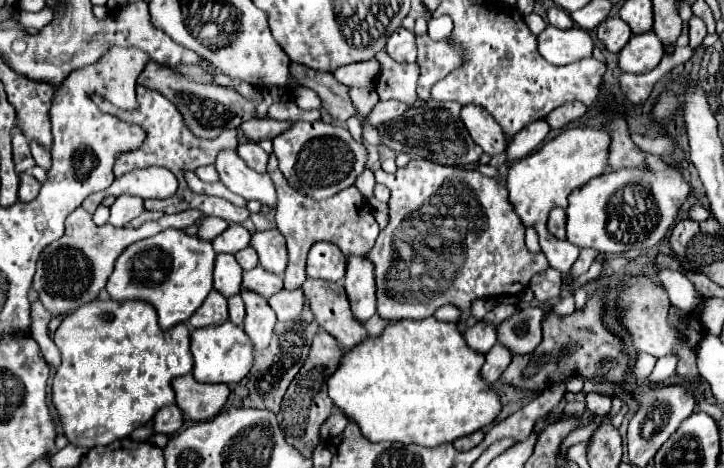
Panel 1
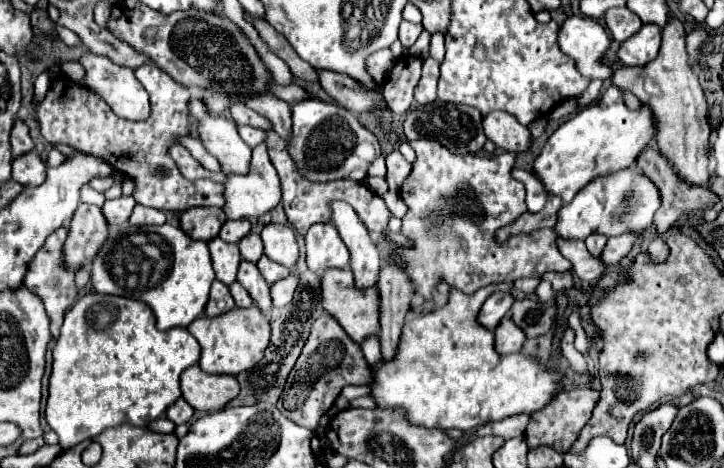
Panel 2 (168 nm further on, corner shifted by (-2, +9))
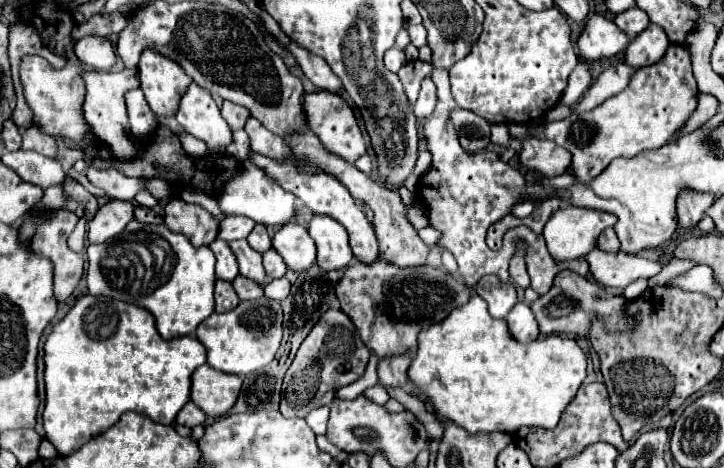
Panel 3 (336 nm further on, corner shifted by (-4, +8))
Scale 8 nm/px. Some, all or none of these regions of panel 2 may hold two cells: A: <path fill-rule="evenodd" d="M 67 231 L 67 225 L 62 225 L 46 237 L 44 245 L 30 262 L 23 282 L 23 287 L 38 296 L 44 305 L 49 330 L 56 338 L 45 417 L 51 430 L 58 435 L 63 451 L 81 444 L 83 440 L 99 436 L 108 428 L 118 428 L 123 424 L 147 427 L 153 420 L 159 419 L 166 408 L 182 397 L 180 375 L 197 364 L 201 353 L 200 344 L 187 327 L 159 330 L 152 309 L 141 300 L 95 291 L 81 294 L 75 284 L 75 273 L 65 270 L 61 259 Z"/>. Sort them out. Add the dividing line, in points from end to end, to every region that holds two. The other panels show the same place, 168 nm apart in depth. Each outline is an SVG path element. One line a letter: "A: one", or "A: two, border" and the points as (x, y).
A: two, border (80, 293), (65, 311), (57, 339)

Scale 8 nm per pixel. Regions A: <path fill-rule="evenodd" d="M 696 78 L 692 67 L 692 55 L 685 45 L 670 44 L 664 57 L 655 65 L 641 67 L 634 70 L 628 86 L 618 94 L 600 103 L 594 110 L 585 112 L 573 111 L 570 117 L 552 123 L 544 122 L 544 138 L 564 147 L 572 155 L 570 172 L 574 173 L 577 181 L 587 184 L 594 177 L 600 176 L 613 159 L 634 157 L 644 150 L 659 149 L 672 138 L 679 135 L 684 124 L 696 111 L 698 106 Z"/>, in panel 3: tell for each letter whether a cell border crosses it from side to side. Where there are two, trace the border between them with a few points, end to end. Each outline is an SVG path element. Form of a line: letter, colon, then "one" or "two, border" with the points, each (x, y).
A: one

